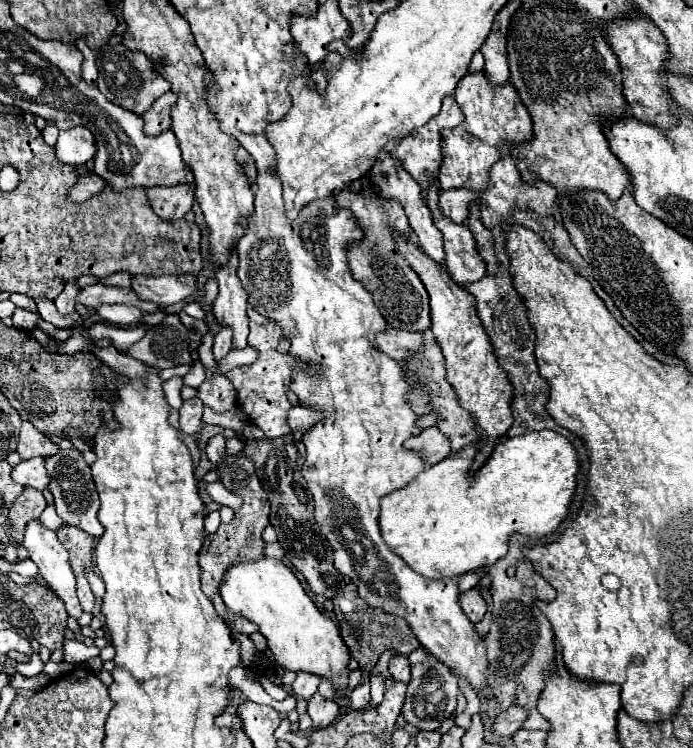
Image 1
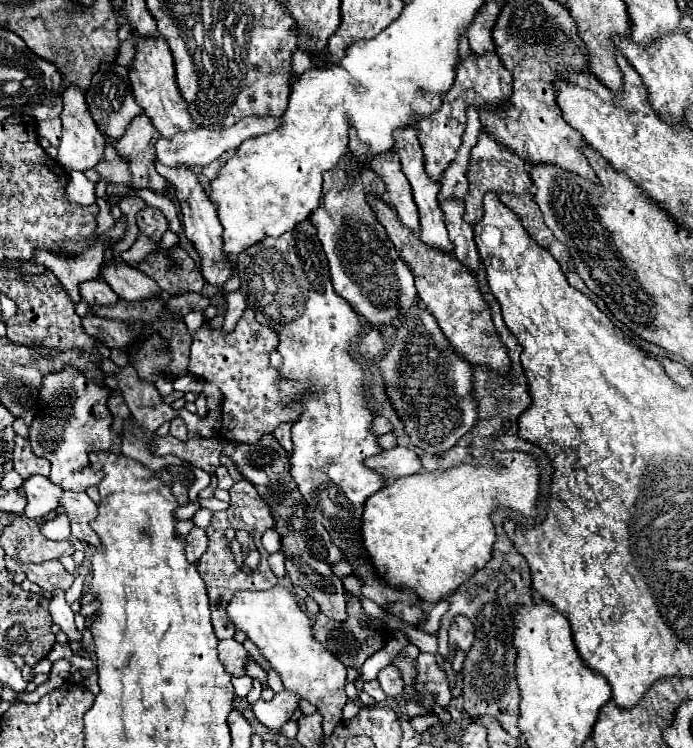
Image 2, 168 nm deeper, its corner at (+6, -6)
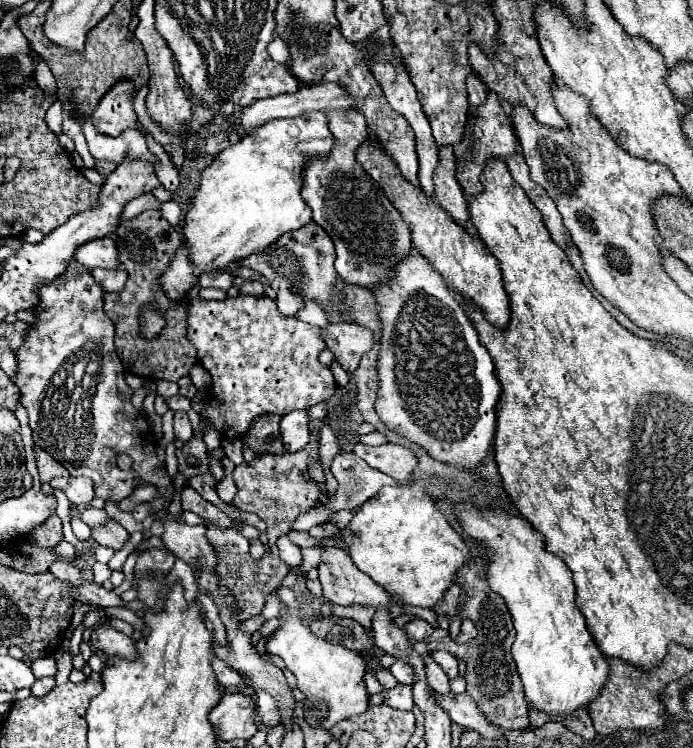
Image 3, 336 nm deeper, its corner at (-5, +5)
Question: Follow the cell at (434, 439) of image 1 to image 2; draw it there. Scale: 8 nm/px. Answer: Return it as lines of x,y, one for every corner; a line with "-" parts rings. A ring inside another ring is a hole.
395,446
377,456
371,456
369,460
365,460
365,464
369,468
377,470
379,474
383,474
389,482
403,478
403,476
417,474
423,470
421,458
415,454
415,450
405,448
405,446

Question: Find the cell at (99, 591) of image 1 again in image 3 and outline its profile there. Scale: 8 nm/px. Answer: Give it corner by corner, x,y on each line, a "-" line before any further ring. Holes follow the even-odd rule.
79,516
72,518
71,527
73,533
79,540
87,541
91,538
91,528
82,522

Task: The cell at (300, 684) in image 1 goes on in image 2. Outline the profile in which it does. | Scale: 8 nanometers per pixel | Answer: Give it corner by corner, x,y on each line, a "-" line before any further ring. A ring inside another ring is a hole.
281,690
279,694
275,694
275,698
271,702
257,700
253,704
253,712
265,726
279,730
293,716
293,712
299,708
299,700
301,698
295,692

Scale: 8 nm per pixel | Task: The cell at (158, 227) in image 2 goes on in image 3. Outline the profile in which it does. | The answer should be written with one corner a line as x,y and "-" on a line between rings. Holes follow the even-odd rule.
144,211
134,219
122,221
114,237
120,261
128,271
128,281
120,293
104,295
104,311
116,325
116,351
126,371
152,381
178,381
186,377
196,361
196,349
186,339
186,309
188,303
170,303
158,285
158,277
168,269
176,249
182,245
182,235
172,227
160,211
-
146,303
154,303
166,317
166,327
154,341
144,341
138,333
138,313

